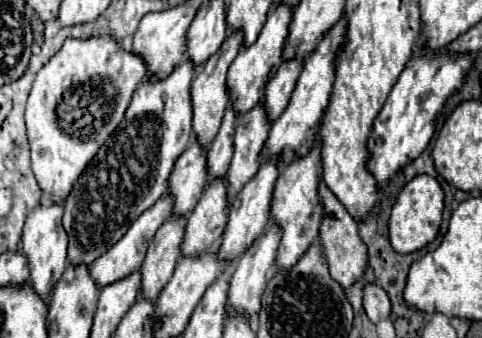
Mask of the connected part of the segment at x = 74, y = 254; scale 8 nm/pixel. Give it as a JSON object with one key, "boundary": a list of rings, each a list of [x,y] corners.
{"boundary":[[[186,59],[164,79],[144,79],[134,91],[124,121],[78,177],[74,189],[64,199],[64,229],[70,237],[70,263],[94,263],[110,245],[122,239],[138,215],[168,191],[168,177],[174,169],[174,161],[190,145],[194,133],[190,105],[194,69],[194,63]]]}

